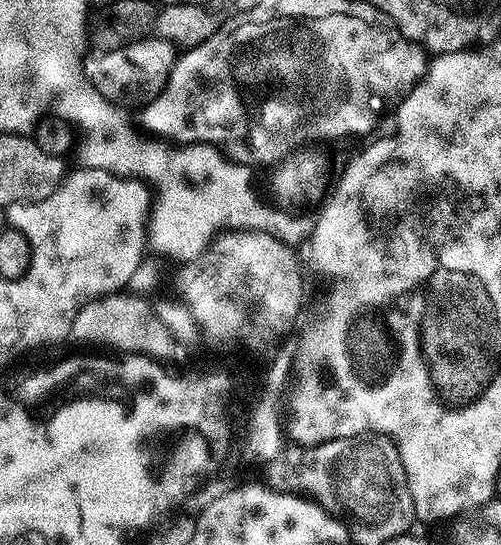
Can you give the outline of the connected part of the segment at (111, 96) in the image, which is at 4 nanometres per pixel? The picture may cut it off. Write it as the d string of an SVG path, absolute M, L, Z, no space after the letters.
M149 35L118 49L106 49L93 56L97 57L86 56L83 61L83 73L85 69L84 76L89 84L94 85L107 101L122 107L144 107L154 101L169 82L173 62L177 60L179 53L168 41Z

